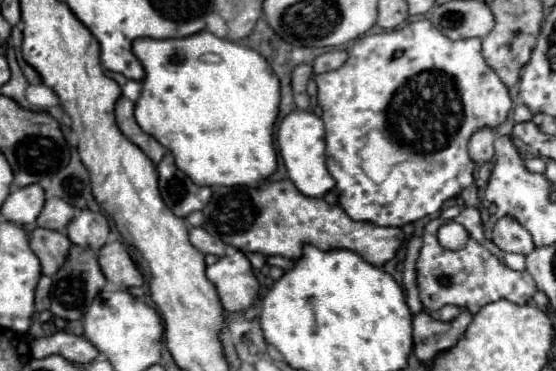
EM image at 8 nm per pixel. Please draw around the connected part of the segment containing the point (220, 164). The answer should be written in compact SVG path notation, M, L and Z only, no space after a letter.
M201 30L187 38L137 38L133 54L145 70L143 90L135 102L135 120L175 156L177 168L199 186L257 186L277 168L273 124L279 110L279 82L265 58L239 42Z

